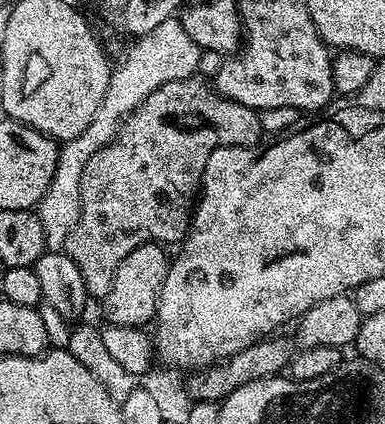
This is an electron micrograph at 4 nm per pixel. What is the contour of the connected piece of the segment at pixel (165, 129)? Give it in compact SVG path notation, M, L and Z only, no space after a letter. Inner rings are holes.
M201 76L176 78L155 88L155 92L151 92L151 96L147 96L147 100L143 100L139 108L132 110L121 123L121 129L113 139L99 148L99 152L95 152L95 156L91 156L87 164L83 164L79 180L79 220L65 237L63 250L79 267L90 299L105 299L119 264L123 264L123 260L127 260L127 256L131 256L135 248L148 242L177 244L184 239L189 232L201 188L201 177L207 168L211 152L215 152L220 146L253 148L262 141L260 138L263 138L260 113L244 106L242 102L224 98L210 83L208 86Z

